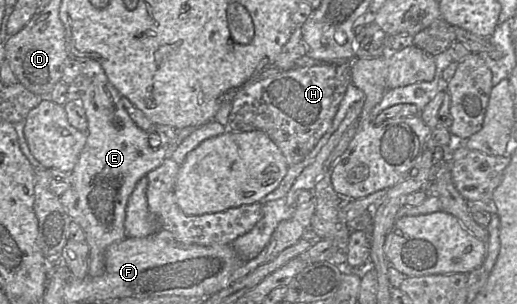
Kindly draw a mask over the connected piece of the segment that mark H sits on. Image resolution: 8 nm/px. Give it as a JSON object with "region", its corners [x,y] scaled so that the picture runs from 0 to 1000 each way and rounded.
{"region":[[[681,201],[569,220],[464,296],[449,332],[439,428],[509,431],[540,484],[557,546],[584,533],[634,431],[679,273]]]}

